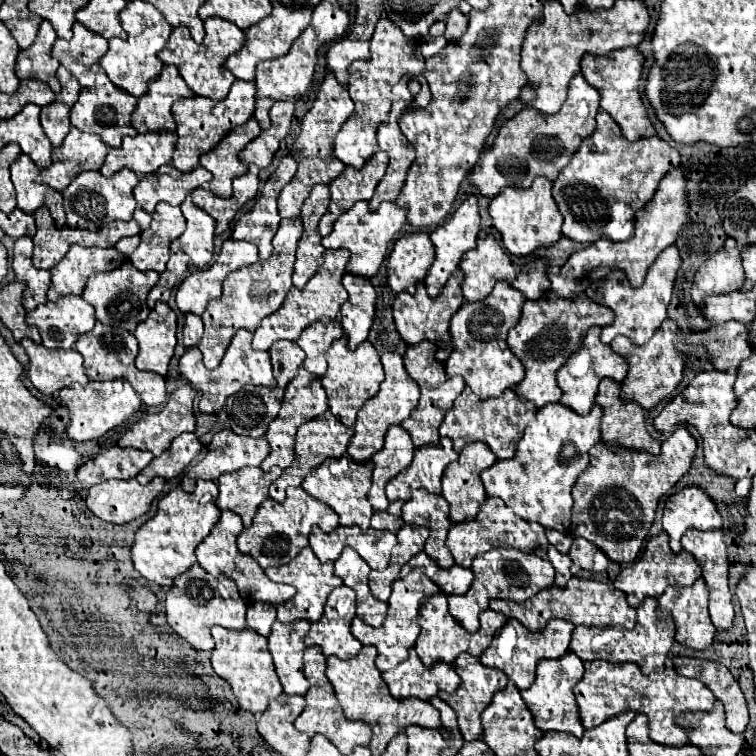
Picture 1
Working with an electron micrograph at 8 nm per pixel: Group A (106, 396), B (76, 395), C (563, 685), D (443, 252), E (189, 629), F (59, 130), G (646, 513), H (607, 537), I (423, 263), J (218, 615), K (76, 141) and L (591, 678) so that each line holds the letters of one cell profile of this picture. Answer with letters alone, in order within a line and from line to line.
A B
C
D
E J
F
G H
I
K
L

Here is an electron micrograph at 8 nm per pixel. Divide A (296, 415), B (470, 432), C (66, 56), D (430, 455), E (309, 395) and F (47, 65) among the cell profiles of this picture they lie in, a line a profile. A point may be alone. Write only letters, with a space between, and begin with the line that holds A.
A E
B
C
D
F

